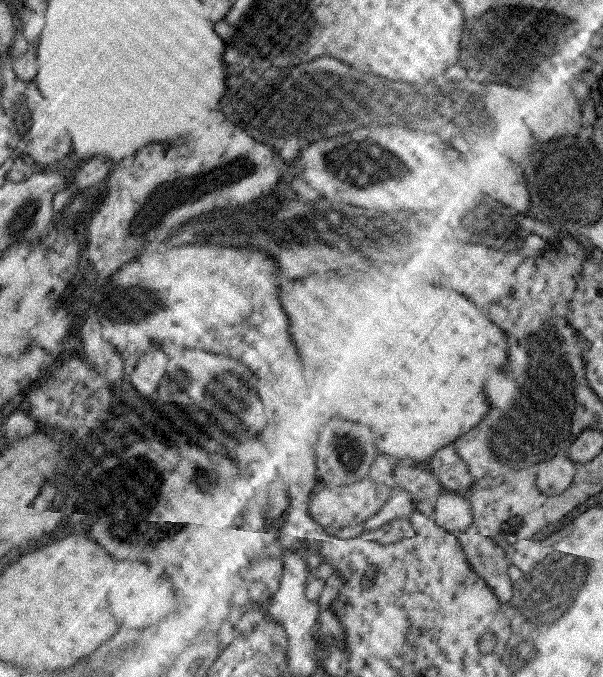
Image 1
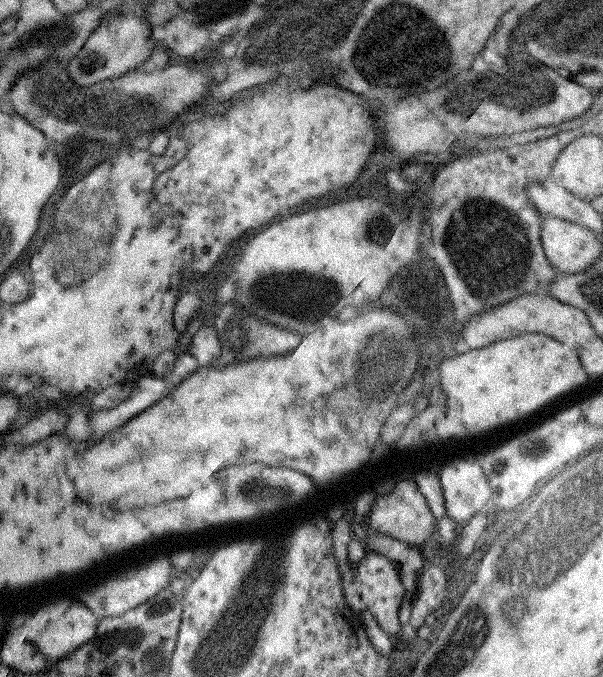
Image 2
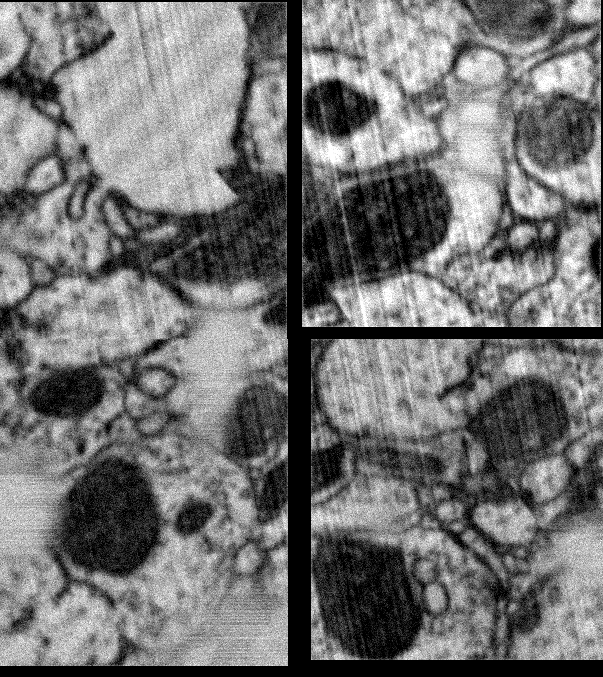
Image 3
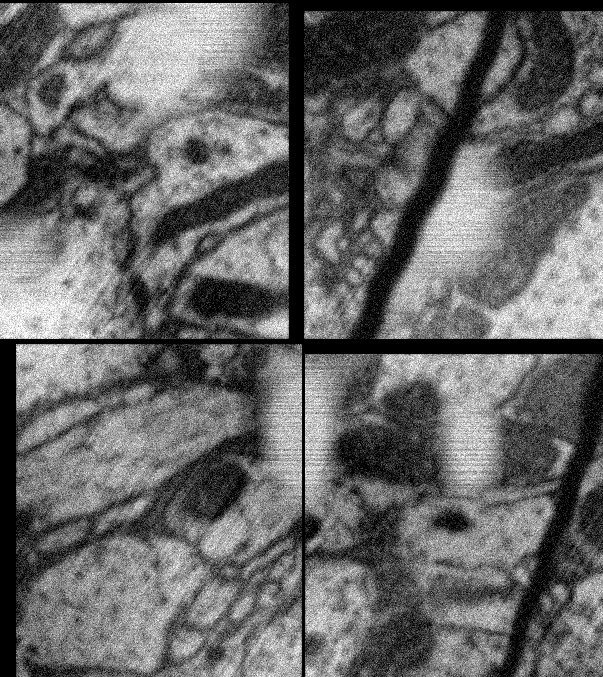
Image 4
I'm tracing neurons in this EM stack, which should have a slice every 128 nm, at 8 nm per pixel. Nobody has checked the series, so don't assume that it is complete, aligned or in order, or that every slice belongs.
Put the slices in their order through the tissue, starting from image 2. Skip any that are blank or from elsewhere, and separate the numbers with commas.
2, 4, 1, 3

